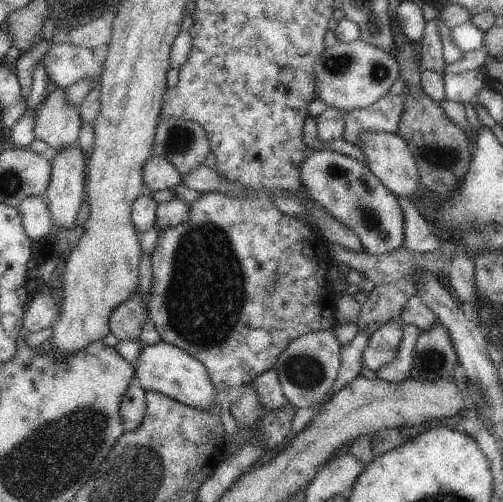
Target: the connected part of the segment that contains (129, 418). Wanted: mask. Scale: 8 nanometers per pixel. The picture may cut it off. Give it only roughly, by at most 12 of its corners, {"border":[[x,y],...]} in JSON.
{"border":[[136,379],[118,406],[124,431],[139,427],[146,391]]}

